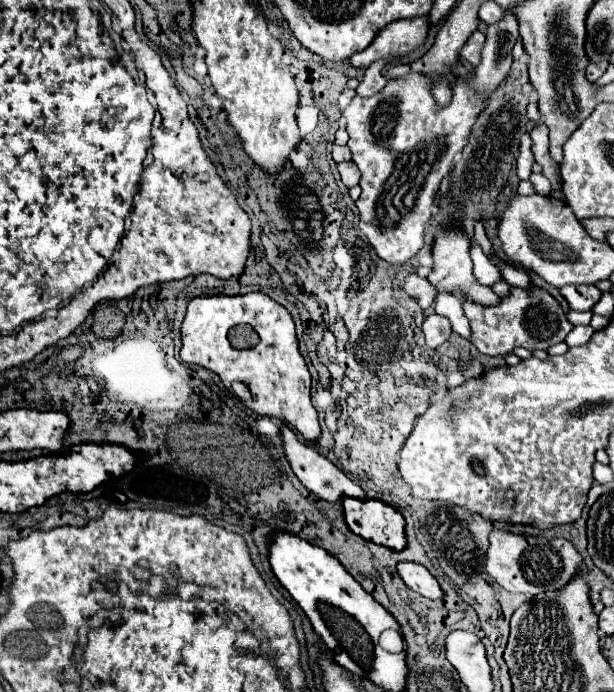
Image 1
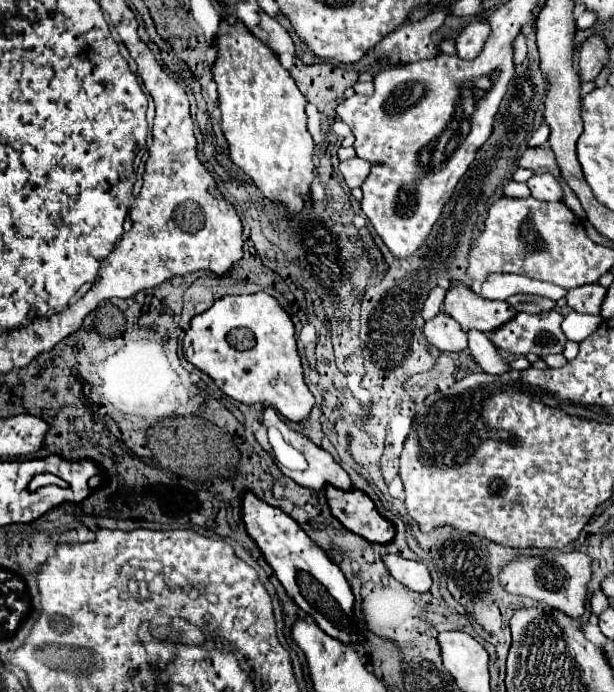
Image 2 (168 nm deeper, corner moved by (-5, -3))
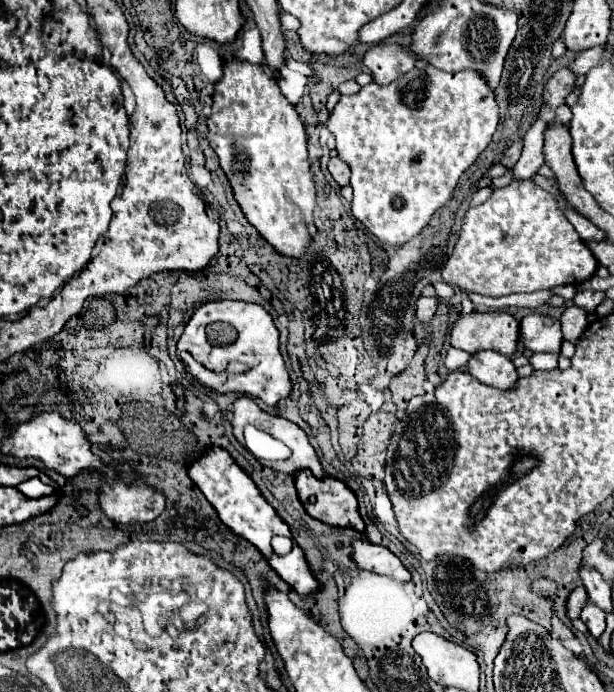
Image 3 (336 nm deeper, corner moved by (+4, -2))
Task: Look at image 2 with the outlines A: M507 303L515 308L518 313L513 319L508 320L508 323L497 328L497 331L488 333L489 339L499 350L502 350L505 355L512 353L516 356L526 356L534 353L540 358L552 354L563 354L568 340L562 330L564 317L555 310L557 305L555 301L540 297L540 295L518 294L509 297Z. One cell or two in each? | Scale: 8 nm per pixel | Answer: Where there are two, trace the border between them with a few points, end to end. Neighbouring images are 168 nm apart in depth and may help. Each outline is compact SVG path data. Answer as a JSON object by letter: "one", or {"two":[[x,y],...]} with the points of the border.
{"A":{"two":[[554,309],[539,313],[518,312]]}}

